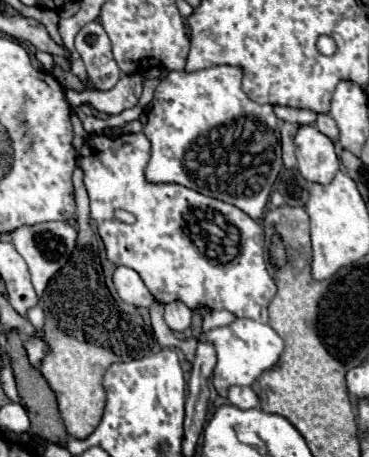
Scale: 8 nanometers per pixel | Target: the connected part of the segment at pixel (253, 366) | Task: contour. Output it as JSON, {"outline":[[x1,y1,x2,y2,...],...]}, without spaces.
{"outline":[[239,317,225,327,201,331,199,341,215,345,217,365,213,371,213,385,221,397,227,395,227,389,231,385,251,385,263,371,277,365,283,351,283,339,267,323,259,323,253,319,239,319]]}

